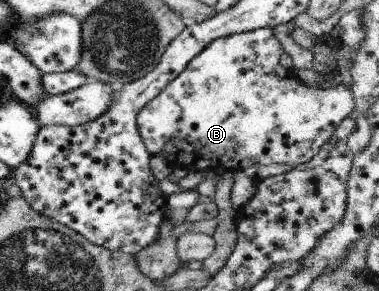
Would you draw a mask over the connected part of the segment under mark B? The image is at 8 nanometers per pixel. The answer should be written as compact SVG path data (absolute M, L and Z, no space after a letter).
M271 28L216 38L139 111L136 123L145 148L152 156L165 159L173 169L184 168L188 172L234 172L255 163L284 163L295 168L309 162L340 123L352 115L355 103L350 89L342 84L307 87L281 65L283 53Z

